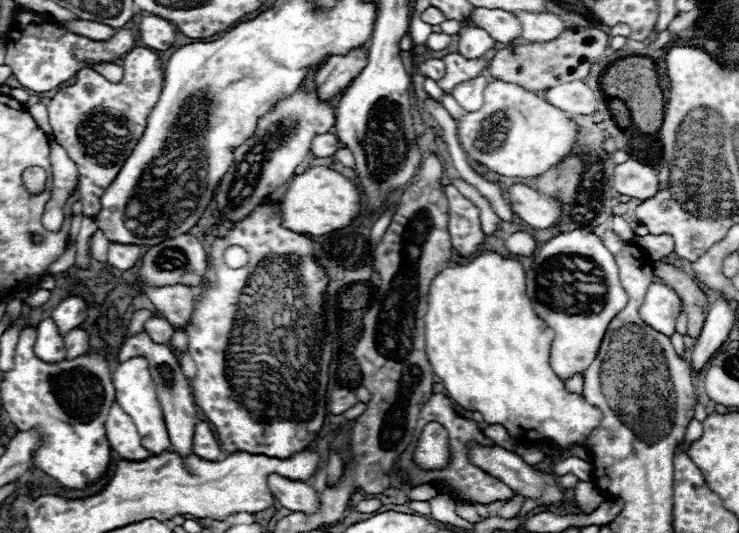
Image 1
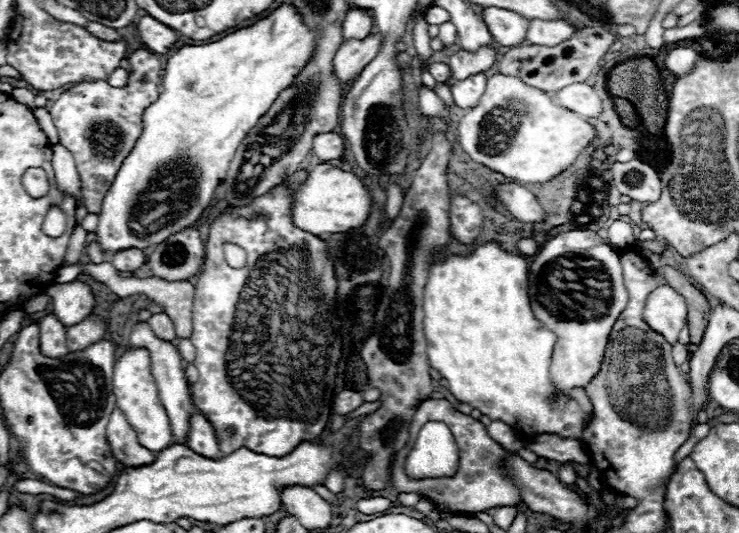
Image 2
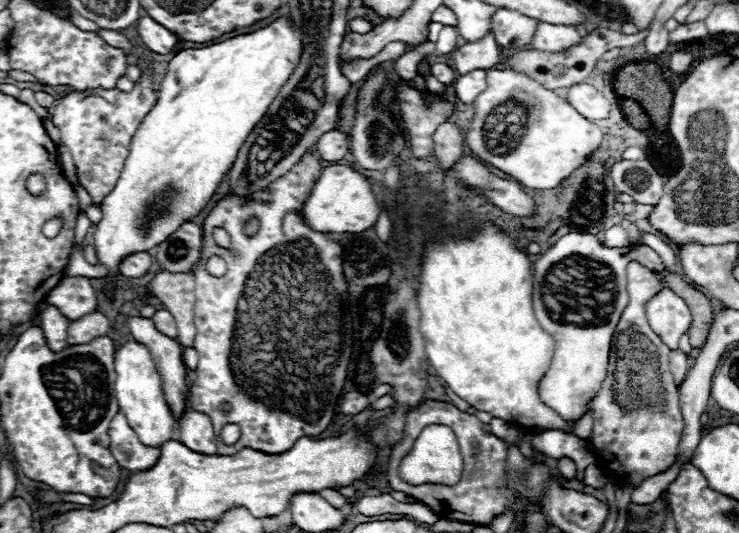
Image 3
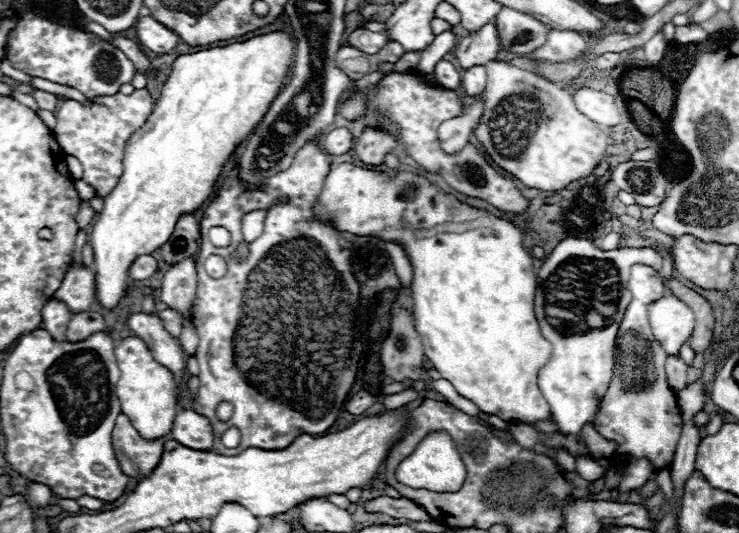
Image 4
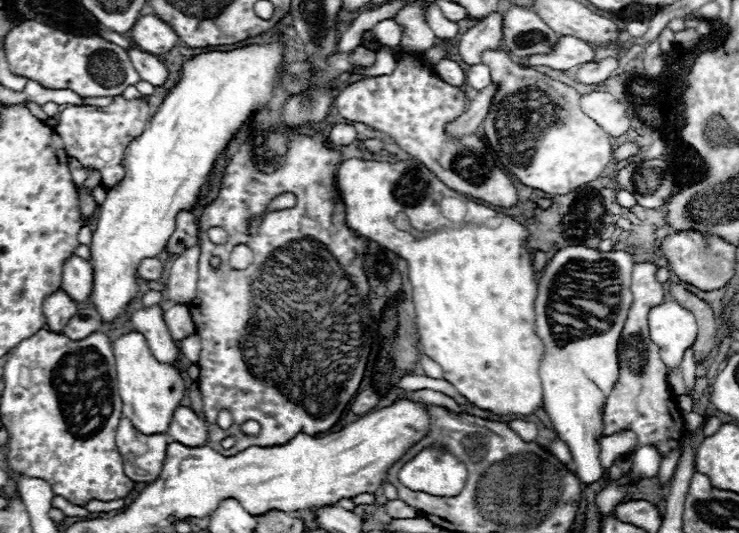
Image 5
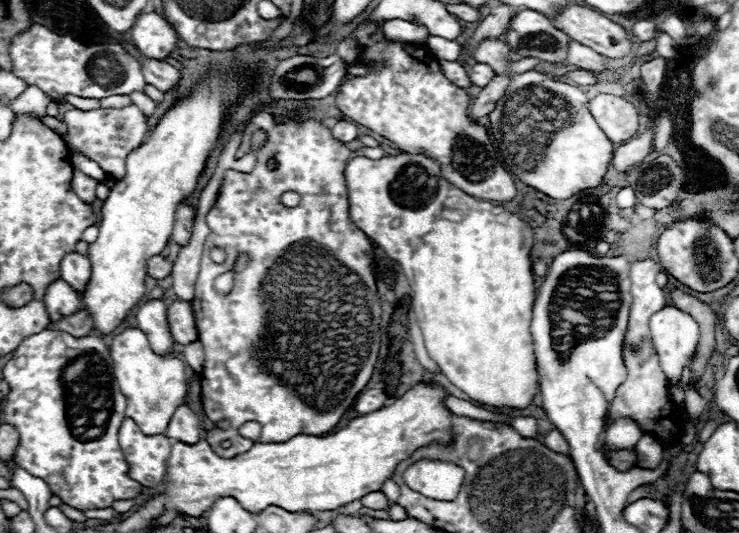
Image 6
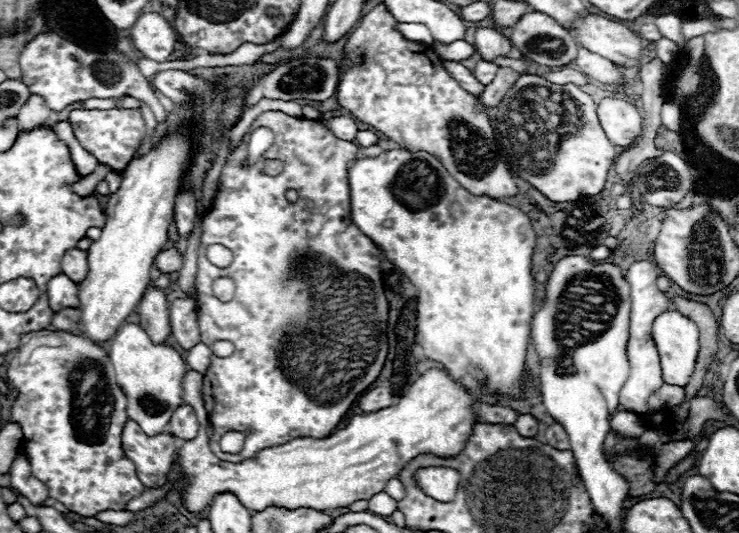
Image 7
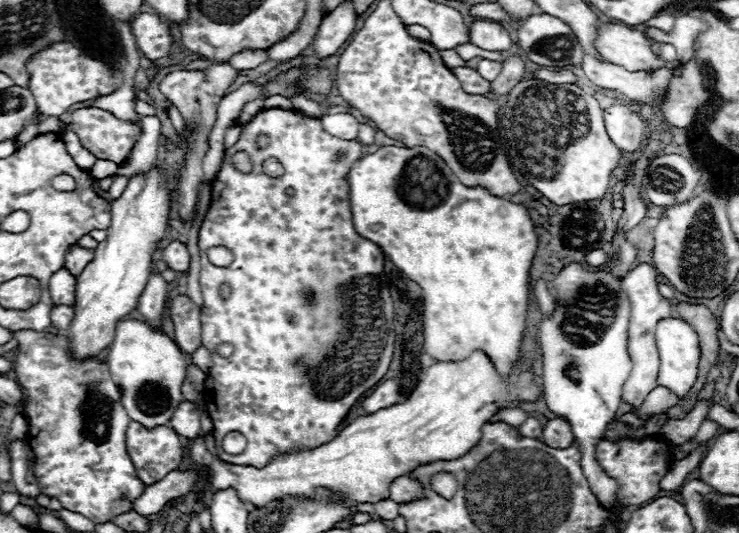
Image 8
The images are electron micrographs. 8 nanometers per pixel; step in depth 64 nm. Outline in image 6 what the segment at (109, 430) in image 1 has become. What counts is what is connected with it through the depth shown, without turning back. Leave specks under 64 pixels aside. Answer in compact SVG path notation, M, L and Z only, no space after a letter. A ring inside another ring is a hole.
M126 418L120 426L118 442L130 464L130 476L142 486L158 488L164 482L174 440L164 434L144 436L136 422Z

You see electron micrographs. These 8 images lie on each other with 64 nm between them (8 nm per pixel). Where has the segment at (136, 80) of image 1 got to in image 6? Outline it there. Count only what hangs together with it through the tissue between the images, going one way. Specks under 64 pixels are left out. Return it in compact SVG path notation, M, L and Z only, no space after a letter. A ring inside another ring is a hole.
M134 104L126 108L108 108L108 110L100 108L100 110L86 110L86 112L74 108L64 114L62 122L68 124L68 136L64 138L68 148L78 150L80 154L98 162L100 168L114 180L120 180L124 176L128 154L144 142L148 132L148 120Z

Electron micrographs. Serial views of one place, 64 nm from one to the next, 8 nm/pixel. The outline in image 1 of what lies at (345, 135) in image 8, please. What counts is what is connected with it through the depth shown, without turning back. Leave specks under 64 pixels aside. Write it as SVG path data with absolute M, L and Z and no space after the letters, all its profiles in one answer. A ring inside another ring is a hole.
M326 132L326 134L320 134L312 140L312 154L318 156L318 158L330 158L336 154L336 150L342 148L340 140L332 134L332 132Z

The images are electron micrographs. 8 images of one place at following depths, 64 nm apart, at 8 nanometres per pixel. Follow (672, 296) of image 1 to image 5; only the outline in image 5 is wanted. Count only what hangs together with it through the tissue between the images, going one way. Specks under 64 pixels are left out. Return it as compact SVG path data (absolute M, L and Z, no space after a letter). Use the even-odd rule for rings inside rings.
M664 300L660 306L652 308L648 324L650 338L660 348L660 356L666 368L678 368L684 352L692 348L698 336L698 326L692 312L680 308L676 300Z

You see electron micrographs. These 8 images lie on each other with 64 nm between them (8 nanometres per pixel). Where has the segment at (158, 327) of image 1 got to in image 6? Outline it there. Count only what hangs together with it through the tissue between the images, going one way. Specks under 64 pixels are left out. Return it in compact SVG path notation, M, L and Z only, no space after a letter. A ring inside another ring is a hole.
M176 300L168 308L168 326L170 326L174 342L178 342L182 346L198 340L198 328L196 328L196 320L194 320L192 302Z

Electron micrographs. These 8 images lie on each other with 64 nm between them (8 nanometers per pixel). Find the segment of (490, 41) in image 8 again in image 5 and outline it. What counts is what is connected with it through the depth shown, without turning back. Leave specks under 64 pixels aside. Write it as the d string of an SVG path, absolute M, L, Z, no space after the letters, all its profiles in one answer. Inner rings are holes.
M502 48L482 52L482 62L488 64L492 80L500 84L492 112L484 118L484 134L506 170L522 184L556 196L594 182L612 158L612 144L608 134L580 108L580 92L532 68L520 68Z

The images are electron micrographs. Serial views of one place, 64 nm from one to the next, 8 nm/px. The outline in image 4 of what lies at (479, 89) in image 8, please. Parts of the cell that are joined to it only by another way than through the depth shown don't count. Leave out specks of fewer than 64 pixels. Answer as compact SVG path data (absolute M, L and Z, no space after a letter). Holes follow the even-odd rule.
M440 60L434 68L434 76L440 84L444 84L446 88L458 88L460 86L460 72L458 68L448 62L448 60Z

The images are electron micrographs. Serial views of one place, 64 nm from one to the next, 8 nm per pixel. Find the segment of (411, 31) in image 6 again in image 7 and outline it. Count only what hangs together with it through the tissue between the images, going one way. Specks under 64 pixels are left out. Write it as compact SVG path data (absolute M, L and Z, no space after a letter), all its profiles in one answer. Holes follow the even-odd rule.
M400 22L400 32L404 32L404 36L408 36L408 40L432 44L432 34L428 32L428 28L424 24L404 24L404 22Z

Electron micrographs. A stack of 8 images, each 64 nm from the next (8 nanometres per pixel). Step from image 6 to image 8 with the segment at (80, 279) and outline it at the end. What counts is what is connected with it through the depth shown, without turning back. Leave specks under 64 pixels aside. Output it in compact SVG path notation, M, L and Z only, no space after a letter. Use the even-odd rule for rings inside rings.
M74 244L66 256L64 256L64 268L68 268L74 276L78 276L94 258L94 252L88 250L88 248L82 248L78 244Z

